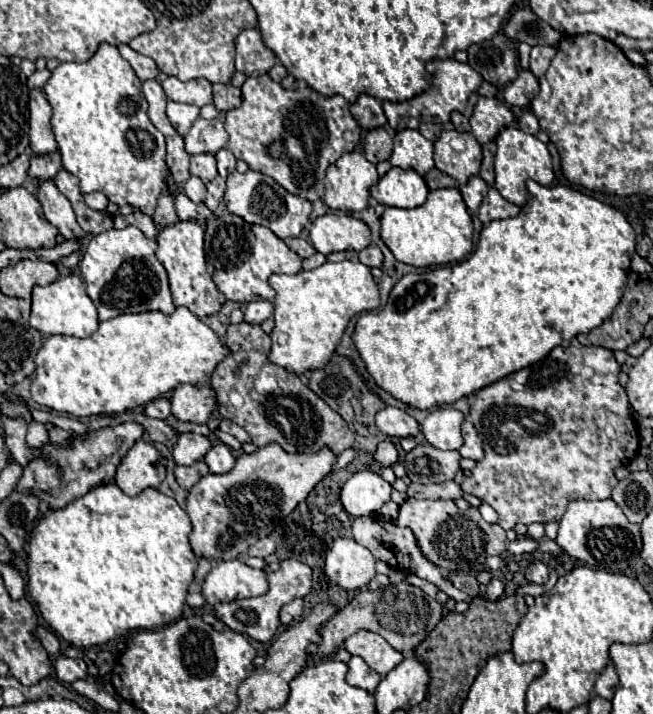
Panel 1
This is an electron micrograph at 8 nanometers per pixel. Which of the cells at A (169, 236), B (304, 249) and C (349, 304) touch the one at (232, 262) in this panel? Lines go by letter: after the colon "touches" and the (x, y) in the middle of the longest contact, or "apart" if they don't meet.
A: touches (204, 249)
B: touches (292, 249)
C: touches (279, 273)

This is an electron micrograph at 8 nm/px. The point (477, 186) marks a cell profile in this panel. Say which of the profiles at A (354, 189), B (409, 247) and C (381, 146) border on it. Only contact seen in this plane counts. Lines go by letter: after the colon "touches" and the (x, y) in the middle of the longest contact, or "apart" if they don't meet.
A: apart
B: touches (464, 201)
C: apart

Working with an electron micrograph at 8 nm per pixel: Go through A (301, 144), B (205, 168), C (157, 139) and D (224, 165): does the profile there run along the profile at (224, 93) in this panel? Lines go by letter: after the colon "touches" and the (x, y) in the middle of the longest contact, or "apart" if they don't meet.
A: touches (240, 103)
B: apart
C: apart
D: apart

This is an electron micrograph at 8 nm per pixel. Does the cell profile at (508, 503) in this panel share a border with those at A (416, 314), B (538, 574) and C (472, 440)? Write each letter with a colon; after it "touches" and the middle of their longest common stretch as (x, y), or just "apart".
A: touches (521, 368)
B: apart
C: touches (479, 437)

